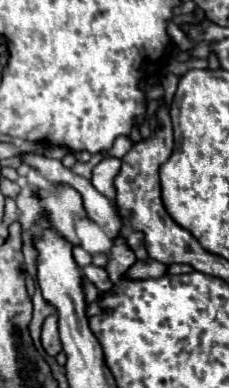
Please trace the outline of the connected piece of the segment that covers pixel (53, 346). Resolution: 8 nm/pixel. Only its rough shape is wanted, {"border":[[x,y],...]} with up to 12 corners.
{"border":[[58,316],[44,320],[42,346],[56,356],[62,350]]}

